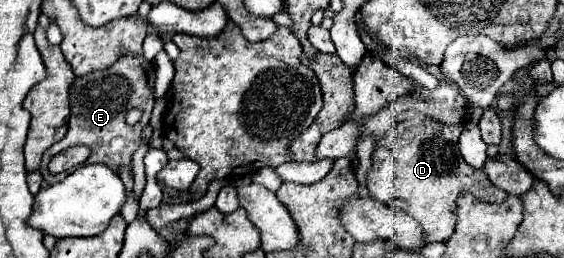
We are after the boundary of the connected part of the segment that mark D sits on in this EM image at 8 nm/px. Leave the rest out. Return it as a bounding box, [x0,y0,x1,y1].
[367,111,509,241]

